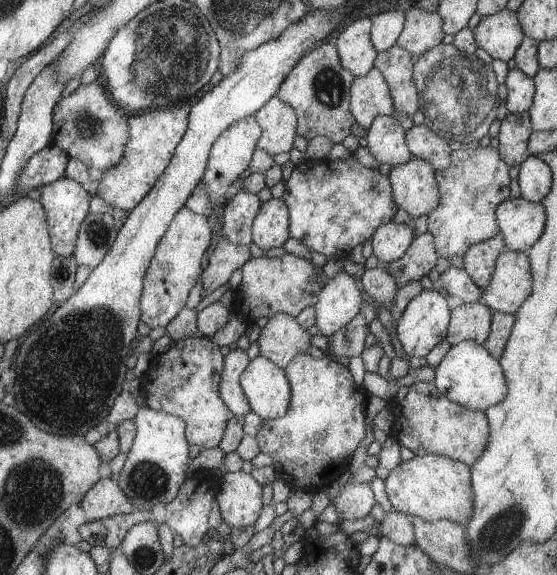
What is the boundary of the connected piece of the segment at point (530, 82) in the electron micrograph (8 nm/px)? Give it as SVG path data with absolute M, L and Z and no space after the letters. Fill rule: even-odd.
M515 68L508 72L506 77L507 98L506 107L510 113L520 115L529 113L536 94L536 81L529 75Z

